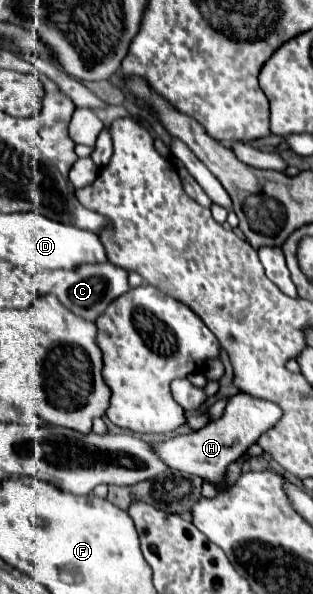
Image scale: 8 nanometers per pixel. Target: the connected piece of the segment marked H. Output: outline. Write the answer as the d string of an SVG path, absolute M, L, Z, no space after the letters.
M238 392L228 398L220 420L214 420L190 434L178 434L164 442L152 442L150 446L154 448L154 452L158 452L158 456L162 456L162 460L166 460L170 468L196 474L210 482L222 482L226 466L238 460L250 444L254 444L268 428L272 428L280 420L280 416L282 410L274 402Z

